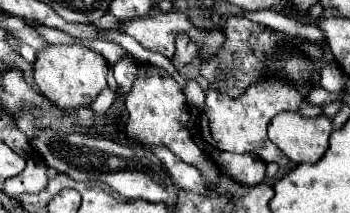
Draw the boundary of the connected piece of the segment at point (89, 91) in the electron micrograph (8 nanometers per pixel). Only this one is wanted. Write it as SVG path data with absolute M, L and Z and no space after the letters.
M45 46L41 52L37 52L37 60L33 64L33 80L39 86L41 94L57 102L59 106L65 108L77 108L77 106L87 106L95 100L95 96L107 86L107 72L109 64L105 56L83 48L83 46Z

